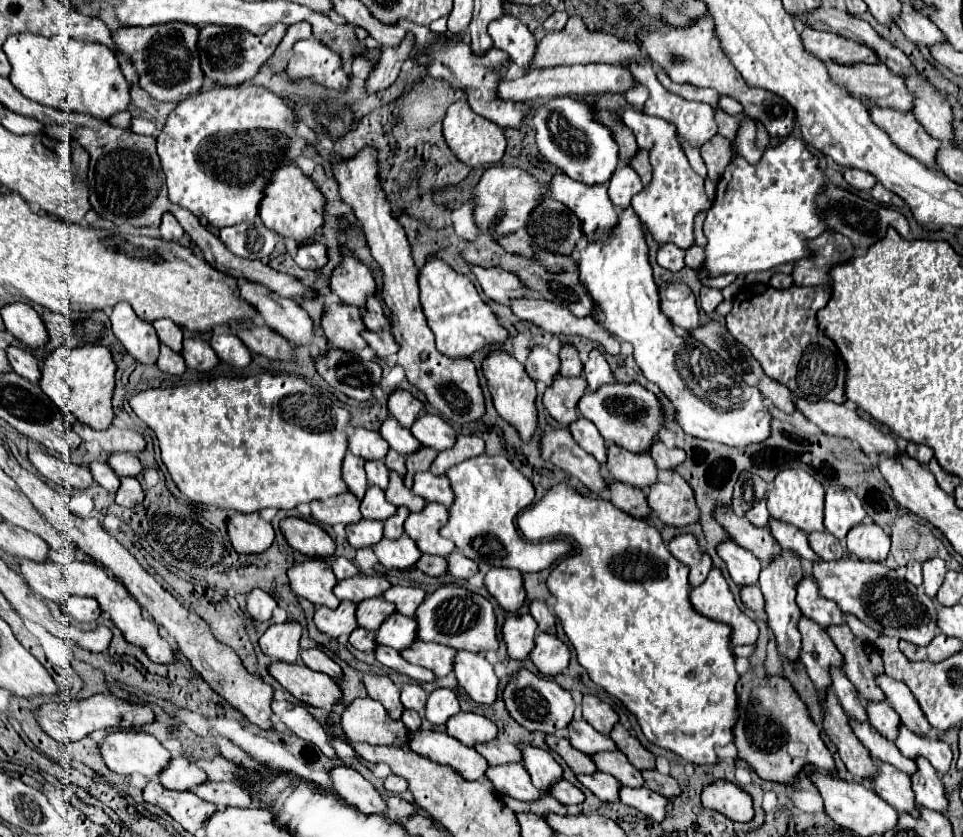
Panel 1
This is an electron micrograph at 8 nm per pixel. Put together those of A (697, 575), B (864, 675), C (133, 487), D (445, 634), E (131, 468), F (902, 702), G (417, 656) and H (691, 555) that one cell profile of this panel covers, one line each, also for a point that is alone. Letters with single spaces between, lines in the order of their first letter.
A H
B
C
D
E
F
G

